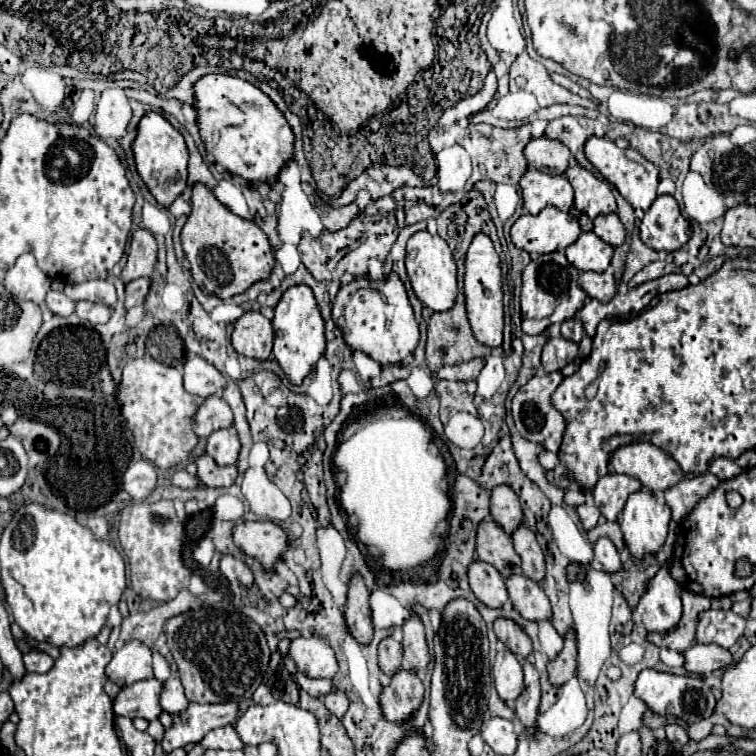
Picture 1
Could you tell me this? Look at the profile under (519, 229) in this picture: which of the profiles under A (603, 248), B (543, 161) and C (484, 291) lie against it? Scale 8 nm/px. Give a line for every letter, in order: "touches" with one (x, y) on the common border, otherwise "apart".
A: touches (573, 241)
B: apart
C: apart

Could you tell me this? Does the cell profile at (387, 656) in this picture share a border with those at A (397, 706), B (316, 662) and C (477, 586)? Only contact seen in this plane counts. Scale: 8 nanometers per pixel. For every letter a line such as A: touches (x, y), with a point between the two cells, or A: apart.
A: touches (397, 671)
B: apart
C: apart

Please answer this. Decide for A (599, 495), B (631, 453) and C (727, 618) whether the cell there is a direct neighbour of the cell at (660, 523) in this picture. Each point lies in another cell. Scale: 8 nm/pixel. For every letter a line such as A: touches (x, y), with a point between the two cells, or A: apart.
A: touches (626, 502)
B: touches (650, 490)
C: apart

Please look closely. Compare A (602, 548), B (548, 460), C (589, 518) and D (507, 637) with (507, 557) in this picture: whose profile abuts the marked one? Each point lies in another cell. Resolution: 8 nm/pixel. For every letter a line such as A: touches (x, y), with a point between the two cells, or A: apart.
A: apart
B: apart
C: apart
D: apart

